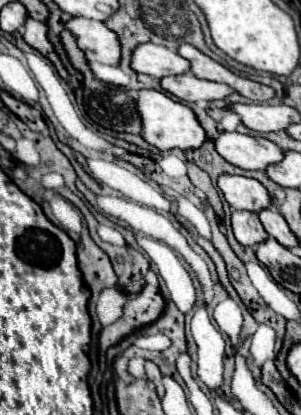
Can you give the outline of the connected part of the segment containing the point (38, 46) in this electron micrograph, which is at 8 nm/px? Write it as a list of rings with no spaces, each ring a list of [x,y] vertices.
[[[26,18],[22,40],[24,40],[28,46],[32,46],[34,50],[38,50],[42,56],[46,56],[46,58],[54,64],[54,68],[56,68],[56,72],[60,74],[62,80],[68,80],[68,72],[64,70],[64,66],[62,66],[60,58],[56,56],[52,44],[48,42],[46,32],[48,32],[48,28],[46,28],[44,22],[38,22],[38,20],[32,20],[32,18]]]

